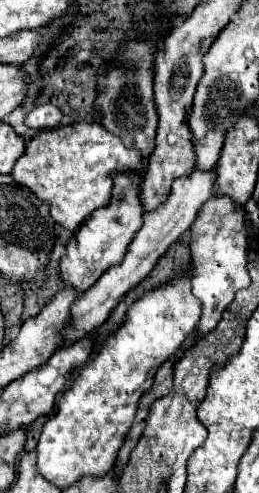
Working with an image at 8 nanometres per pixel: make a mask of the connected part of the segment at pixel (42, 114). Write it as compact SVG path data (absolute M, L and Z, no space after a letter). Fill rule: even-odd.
M38 105L26 115L24 123L30 129L48 129L48 127L56 127L60 119L62 119L62 113L54 105Z

